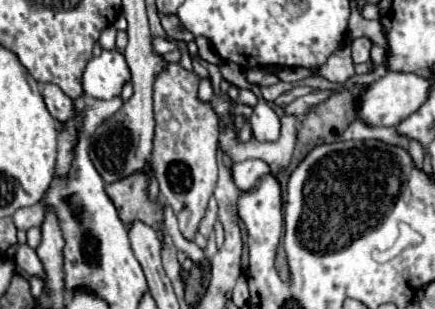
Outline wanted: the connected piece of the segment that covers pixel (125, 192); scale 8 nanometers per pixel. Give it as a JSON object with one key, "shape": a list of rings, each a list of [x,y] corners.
{"shape":[[[131,174],[129,178],[123,178],[105,188],[125,228],[129,228],[133,220],[141,220],[143,224],[149,226],[163,220],[163,204],[151,202],[147,198],[145,188],[147,188],[147,178],[143,174]]]}

